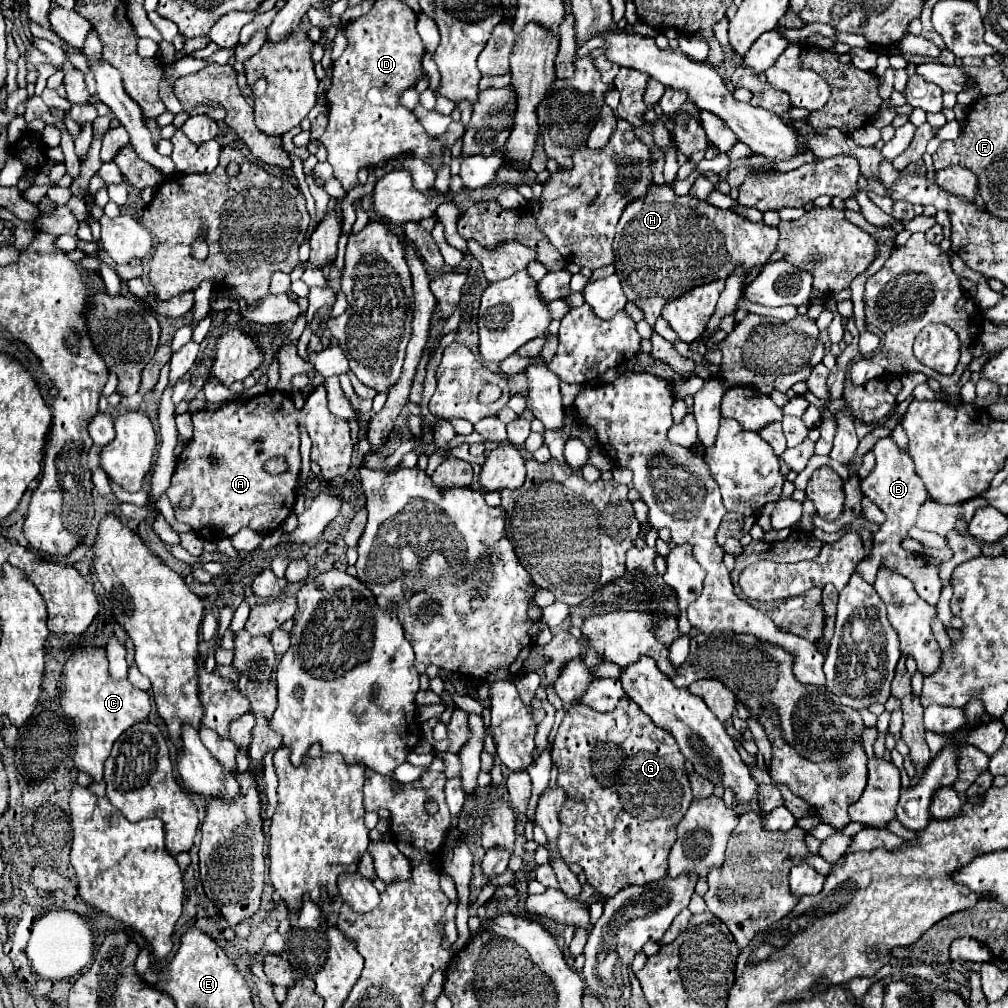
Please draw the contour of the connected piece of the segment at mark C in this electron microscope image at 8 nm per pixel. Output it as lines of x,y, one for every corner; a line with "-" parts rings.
105,650
77,652
63,670
65,692
61,698
63,710
73,718
77,726
77,752
73,762
79,772
85,772
93,782
103,780
103,762
111,754
113,742
135,722
149,716
149,694
131,686
129,680
113,682
107,674

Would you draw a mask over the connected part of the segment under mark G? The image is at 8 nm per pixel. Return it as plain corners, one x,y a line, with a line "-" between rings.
629,698
619,700
613,712
597,712
587,704
567,708
555,736
551,758
557,758
557,786
567,794
561,808
559,850
567,864
575,862
587,874
587,882
605,898
629,884
649,884
665,878
667,856
677,838
677,824
693,802
685,772
685,758
675,738
653,724
653,720

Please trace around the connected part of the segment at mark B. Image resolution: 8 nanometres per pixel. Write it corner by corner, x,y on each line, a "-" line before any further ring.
891,436
879,438
877,444
873,446
873,454
875,454
877,462
875,462
875,468
871,470
871,474
865,480
861,480
861,490
873,504
877,504
881,508
881,512
887,516
887,520
873,534
873,546
871,546
869,554
859,562
857,574
861,574
861,578
865,582
873,584
877,578
877,570
881,566
885,566
887,570
907,576
913,582
917,594
925,602
935,606
939,602
939,594
941,594
941,578
939,578
941,560
933,558
933,562
921,562
921,558
917,558
917,554
913,554
901,546
901,542
909,536
909,530
915,526
919,508
929,498
929,494
927,494
921,478
915,474
913,460
909,458
907,452
903,452
897,446
897,442

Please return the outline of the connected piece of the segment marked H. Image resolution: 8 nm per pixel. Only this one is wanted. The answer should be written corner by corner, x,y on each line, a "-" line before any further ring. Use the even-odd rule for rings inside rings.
651,182
645,198
637,198
637,200
629,202
629,206
625,206
625,210
623,210
623,216
617,226
617,244
615,244
615,262
613,264
615,264
615,274
621,280
627,300
633,302
645,314
645,320
649,322
649,326
655,326
657,318
661,316
661,308
671,298
677,298
683,292
687,292
695,286
701,286
705,282
725,280
735,266
743,266
745,270
749,270
751,266
765,264
769,260
769,256
775,252
777,240
779,240
777,228
765,226
763,222
753,224
747,218
735,214
733,210
715,208
709,202
697,200
689,194
677,196
671,186
667,186
667,184
659,186
659,184
-
621,230
627,236
625,242
619,240

